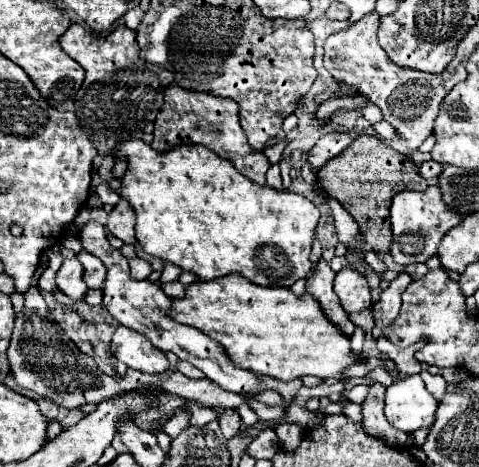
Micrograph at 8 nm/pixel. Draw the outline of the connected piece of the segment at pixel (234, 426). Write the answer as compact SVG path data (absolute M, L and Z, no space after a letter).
M224 409L222 415L218 417L218 423L220 423L220 429L226 435L226 439L238 435L238 431L242 429L242 419L236 409Z

